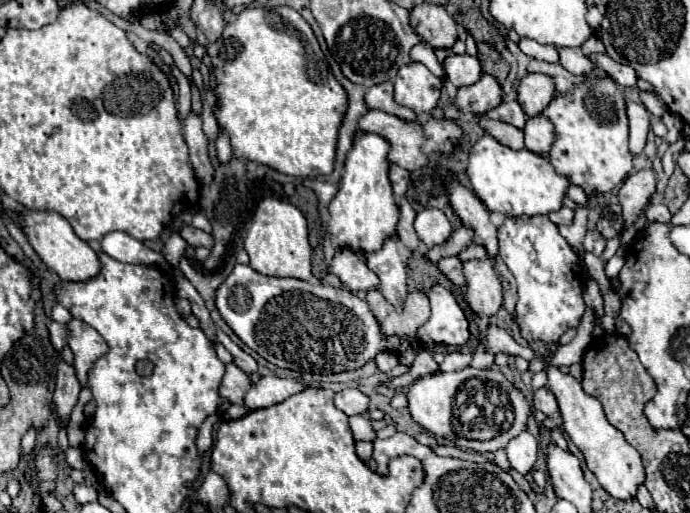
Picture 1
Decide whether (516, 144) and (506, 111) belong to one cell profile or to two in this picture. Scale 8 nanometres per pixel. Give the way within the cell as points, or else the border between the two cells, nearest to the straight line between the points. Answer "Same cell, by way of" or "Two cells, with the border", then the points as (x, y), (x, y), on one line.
Two cells, with the border (486, 114), (490, 119), (506, 122), (507, 124), (510, 124), (511, 126), (515, 126), (515, 128), (519, 128), (519, 130), (522, 130)

